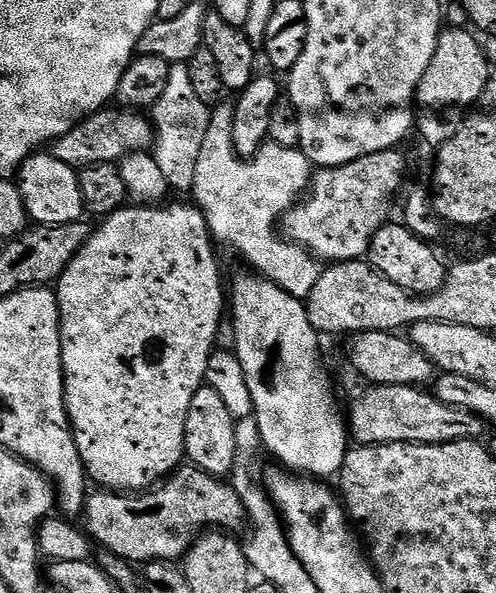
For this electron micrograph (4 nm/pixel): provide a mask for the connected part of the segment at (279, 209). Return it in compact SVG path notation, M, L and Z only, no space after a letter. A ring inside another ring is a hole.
M232 106L212 108L203 149L196 162L192 202L205 215L209 233L218 244L226 243L235 254L242 255L250 263L246 264L256 274L279 285L291 293L291 297L304 301L319 282L322 260L297 243L290 243L282 236L278 224L309 190L315 174L314 164L310 163L304 151L268 141L253 158L241 158L231 137L232 120Z

